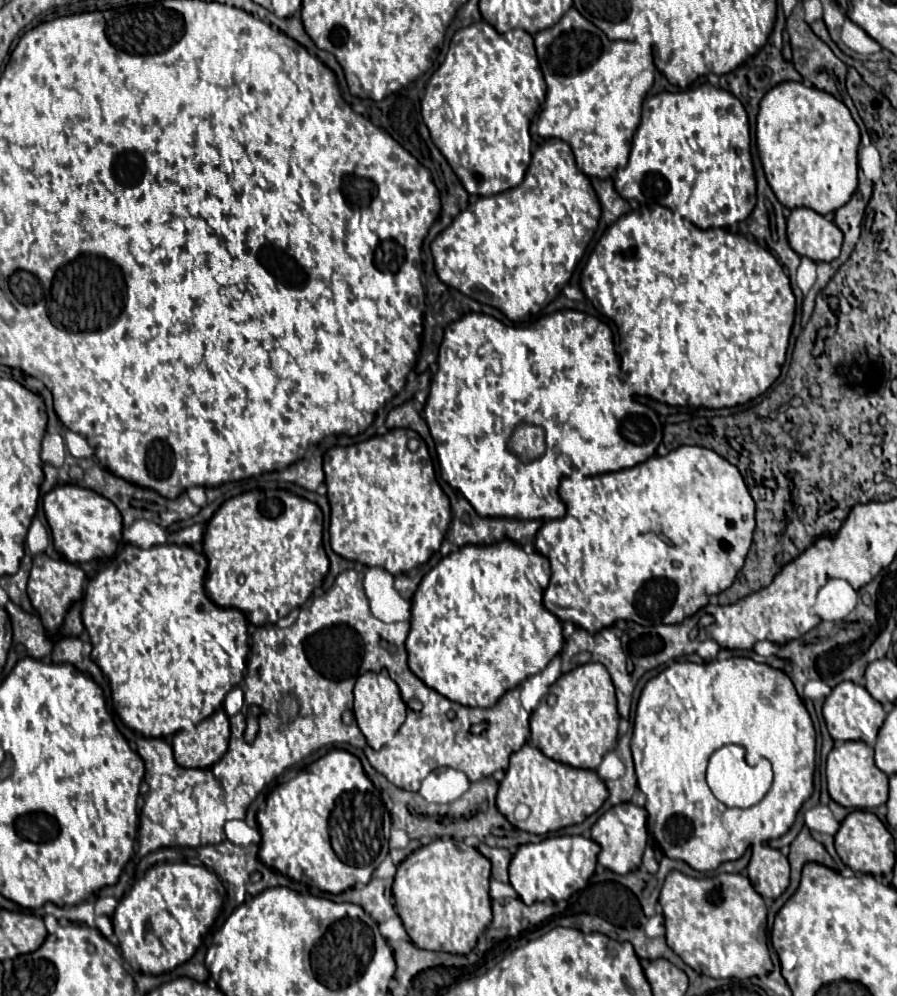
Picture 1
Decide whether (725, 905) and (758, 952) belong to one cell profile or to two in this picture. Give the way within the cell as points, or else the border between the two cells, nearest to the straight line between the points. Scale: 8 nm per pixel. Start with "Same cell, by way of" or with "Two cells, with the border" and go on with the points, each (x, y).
Same cell, by way of (741, 922)

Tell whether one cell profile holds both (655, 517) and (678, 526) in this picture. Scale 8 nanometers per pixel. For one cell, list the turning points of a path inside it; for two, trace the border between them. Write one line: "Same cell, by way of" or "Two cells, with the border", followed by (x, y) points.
Same cell, by way of (666, 520)

